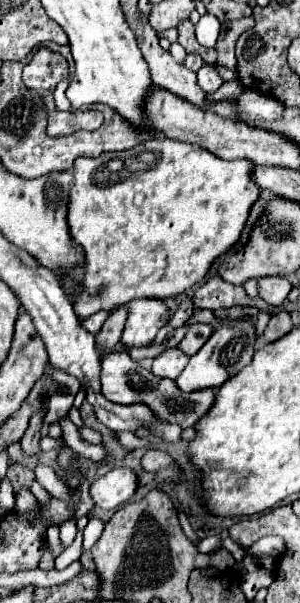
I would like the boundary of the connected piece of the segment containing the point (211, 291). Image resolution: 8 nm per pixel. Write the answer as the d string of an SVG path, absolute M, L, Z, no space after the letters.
M210 277L202 287L198 287L194 291L194 307L198 309L222 309L222 307L232 307L232 305L256 305L258 309L266 309L272 313L278 313L280 309L274 309L270 305L266 305L266 301L262 299L250 299L244 291L244 287L236 287L228 281L224 281L222 277Z

